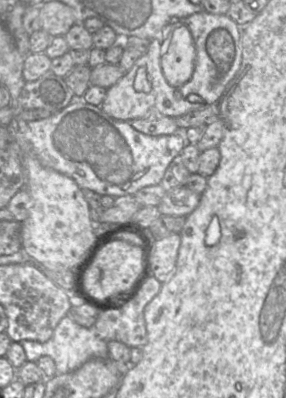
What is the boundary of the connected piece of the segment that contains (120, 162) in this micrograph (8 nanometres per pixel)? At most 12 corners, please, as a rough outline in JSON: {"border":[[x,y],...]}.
{"border":[[75,98],[29,121],[43,166],[114,198],[158,185],[188,144]]}

